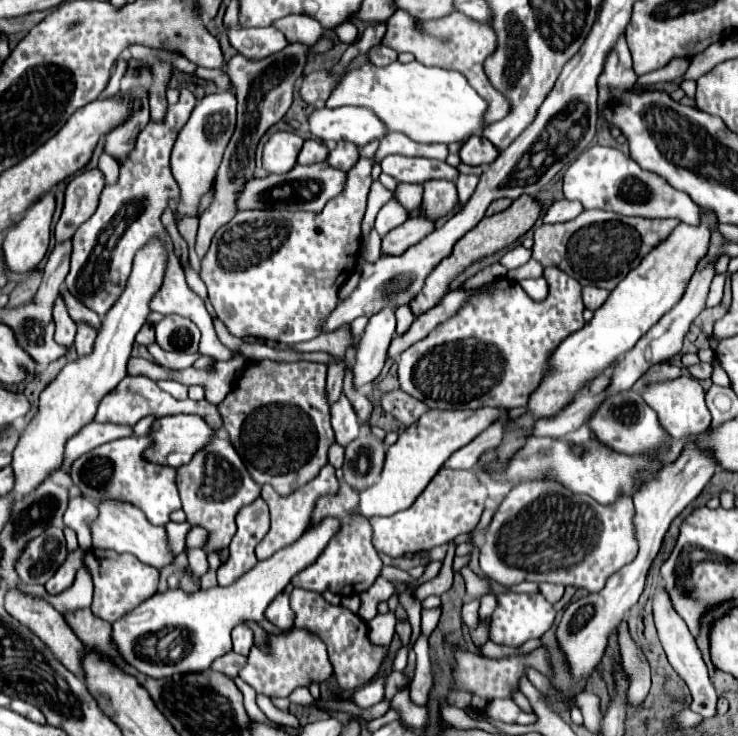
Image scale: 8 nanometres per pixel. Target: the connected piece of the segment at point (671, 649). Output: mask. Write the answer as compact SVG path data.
M659 591L655 597L653 597L653 617L655 617L655 627L659 631L659 639L661 639L661 645L667 653L667 659L671 663L671 667L677 671L677 675L687 683L691 695L693 695L693 703L691 703L691 711L703 715L705 719L711 719L717 715L717 693L713 689L713 683L709 679L709 673L707 673L707 665L701 657L701 651L693 639L693 635L689 633L685 621L675 613L669 597L665 591Z

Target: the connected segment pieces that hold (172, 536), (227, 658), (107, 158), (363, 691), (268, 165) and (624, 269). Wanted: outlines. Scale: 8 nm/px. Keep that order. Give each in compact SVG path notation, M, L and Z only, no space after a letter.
M169 521L169 523L165 525L167 535L169 535L169 541L171 541L171 549L173 549L173 553L181 553L181 551L183 551L187 533L189 533L193 527L195 527L195 525L191 525L191 523L187 523L187 521L185 521L185 523Z
M227 653L223 657L219 657L213 665L211 665L211 671L219 671L227 677L235 677L237 671L241 669L241 665L245 663L245 657L239 657L239 653Z
M101 153L101 157L99 157L99 169L103 171L103 175L105 175L105 183L107 183L107 185L111 185L111 183L117 181L115 177L119 175L119 163L117 163L111 155Z
M385 671L385 675L369 681L367 685L363 685L355 695L353 701L359 705L373 705L375 701L381 701L385 695L385 679L387 679L389 671Z
M277 131L263 147L263 167L267 173L287 173L295 167L303 139L291 131Z
M583 211L575 219L559 225L541 225L535 229L533 259L543 267L557 267L577 279L581 285L593 285L613 291L617 283L635 269L641 259L663 243L679 219L643 219L625 217L611 211Z

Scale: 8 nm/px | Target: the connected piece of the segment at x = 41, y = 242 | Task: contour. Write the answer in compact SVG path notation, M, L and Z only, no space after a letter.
M51 193L41 197L23 219L7 231L3 241L5 263L11 273L29 273L45 257L49 247L49 227L55 209Z

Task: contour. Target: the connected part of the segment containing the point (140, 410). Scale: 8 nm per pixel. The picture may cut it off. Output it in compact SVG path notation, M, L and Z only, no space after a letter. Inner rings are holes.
M125 377L119 383L119 387L115 387L111 393L107 393L101 399L99 409L97 409L93 421L95 423L119 423L119 425L131 425L133 427L139 419L143 419L147 415L153 415L155 419L161 419L161 417L175 415L175 413L195 413L195 415L201 415L203 419L207 419L207 423L211 423L211 427L221 429L221 417L219 417L219 411L217 411L215 405L207 403L205 399L203 401L191 401L191 399L177 401L169 393L161 391L157 387L157 383L153 383L147 377Z

